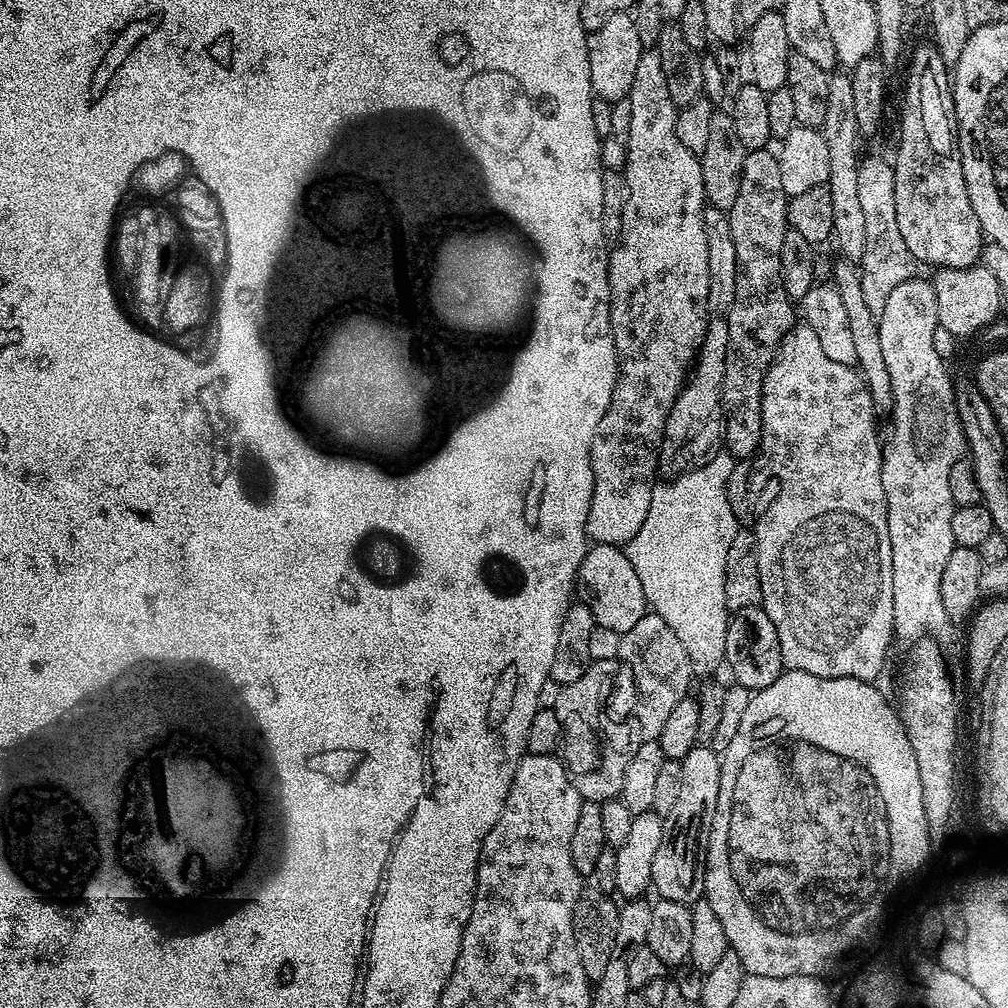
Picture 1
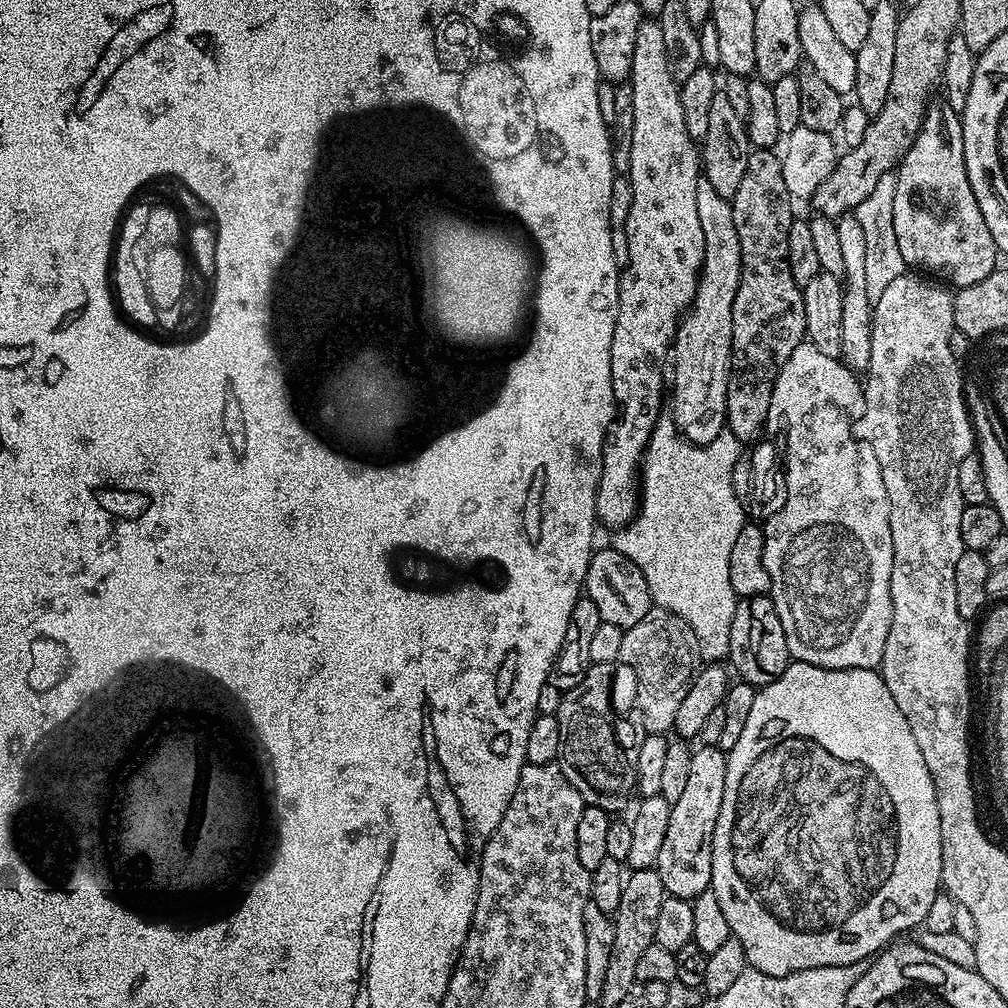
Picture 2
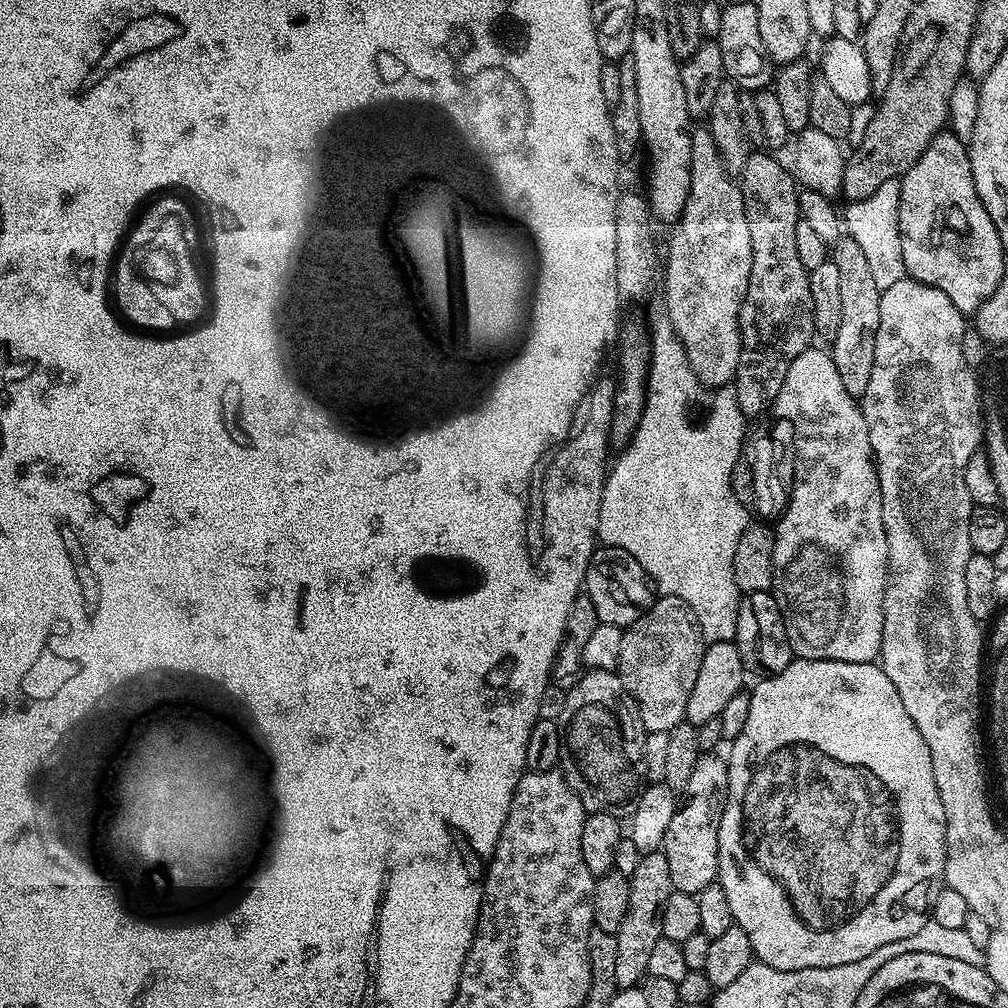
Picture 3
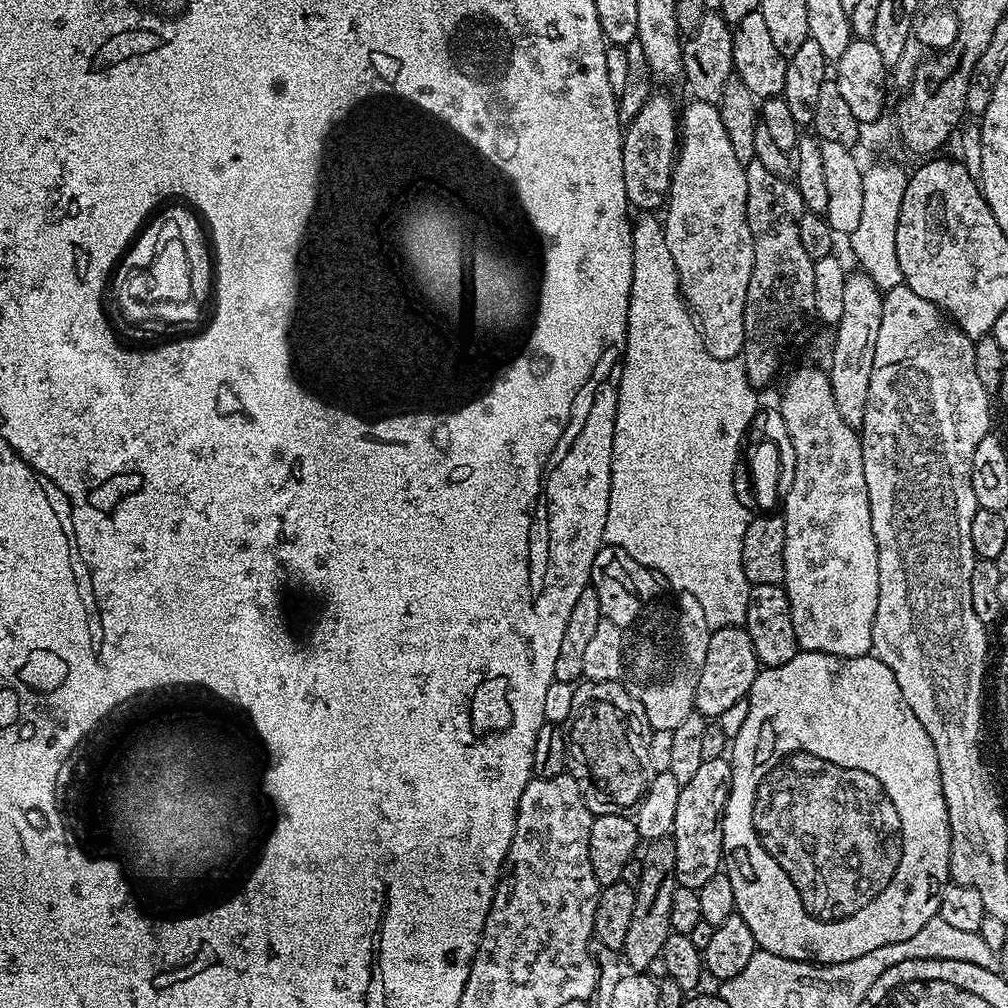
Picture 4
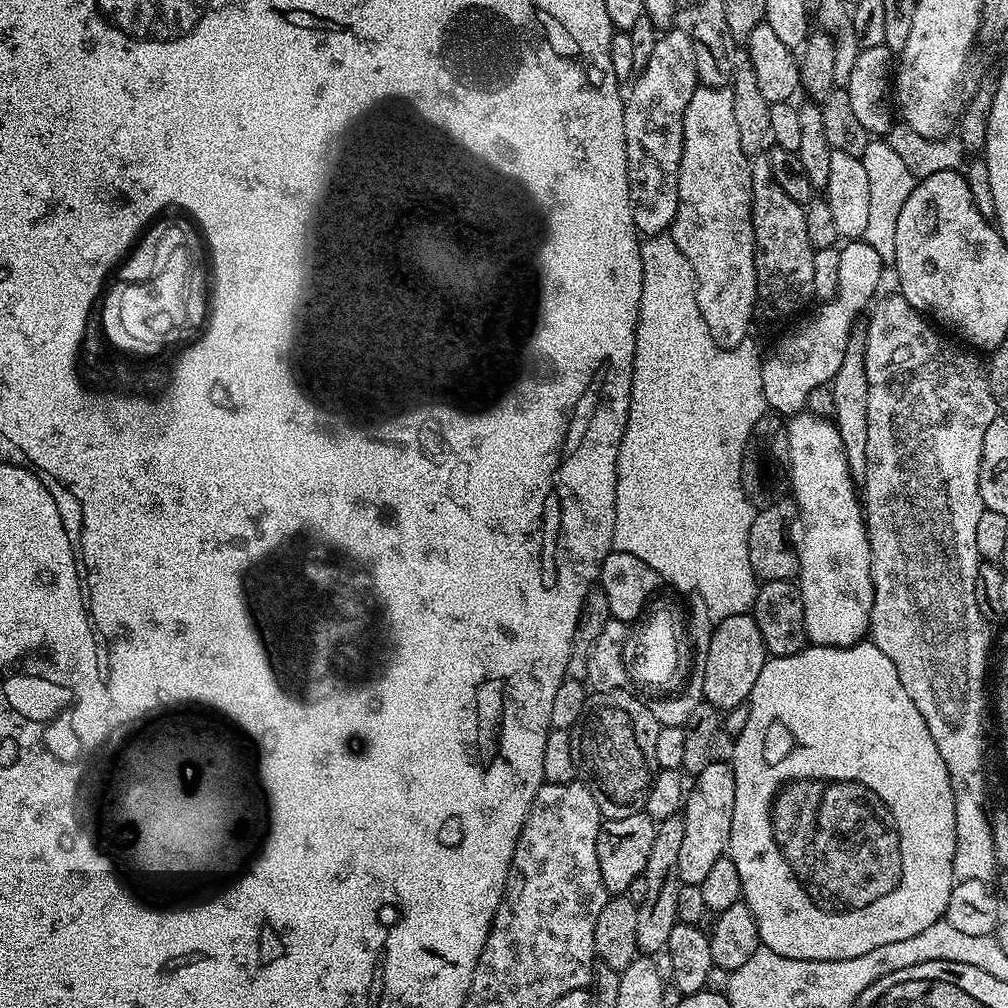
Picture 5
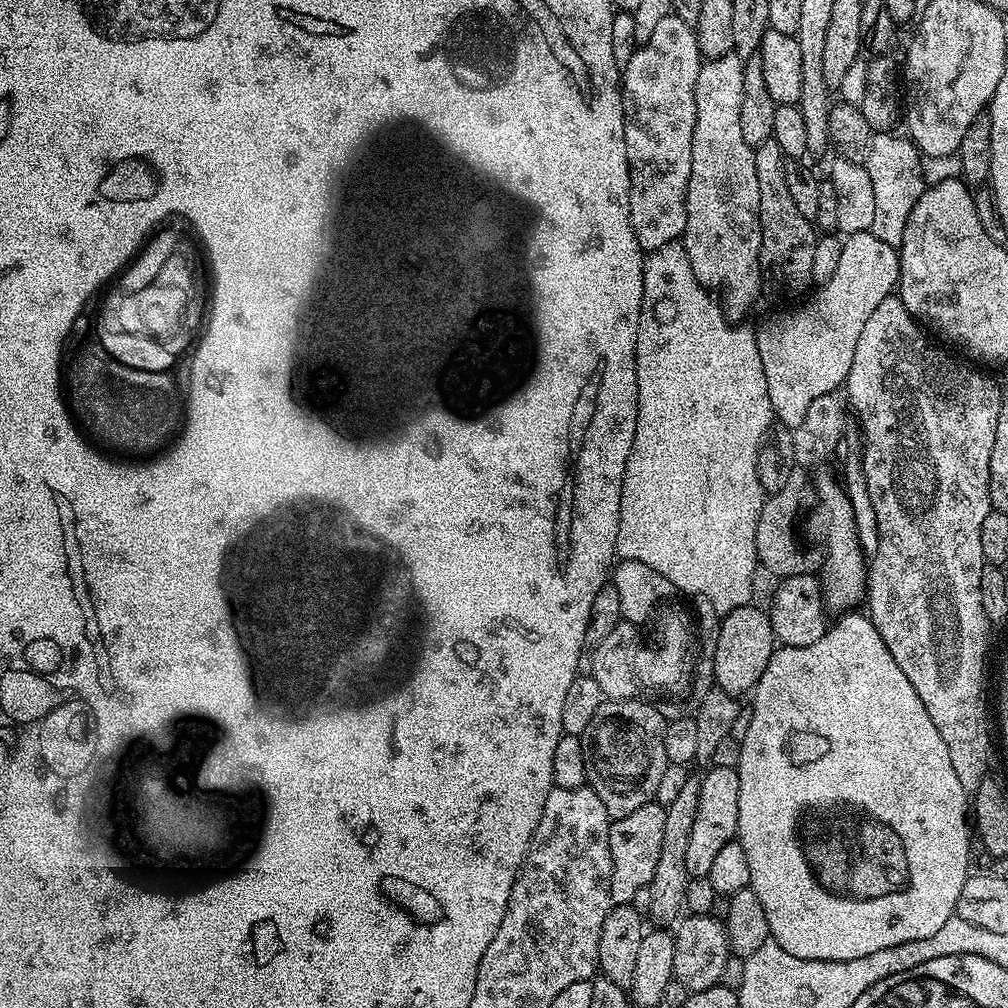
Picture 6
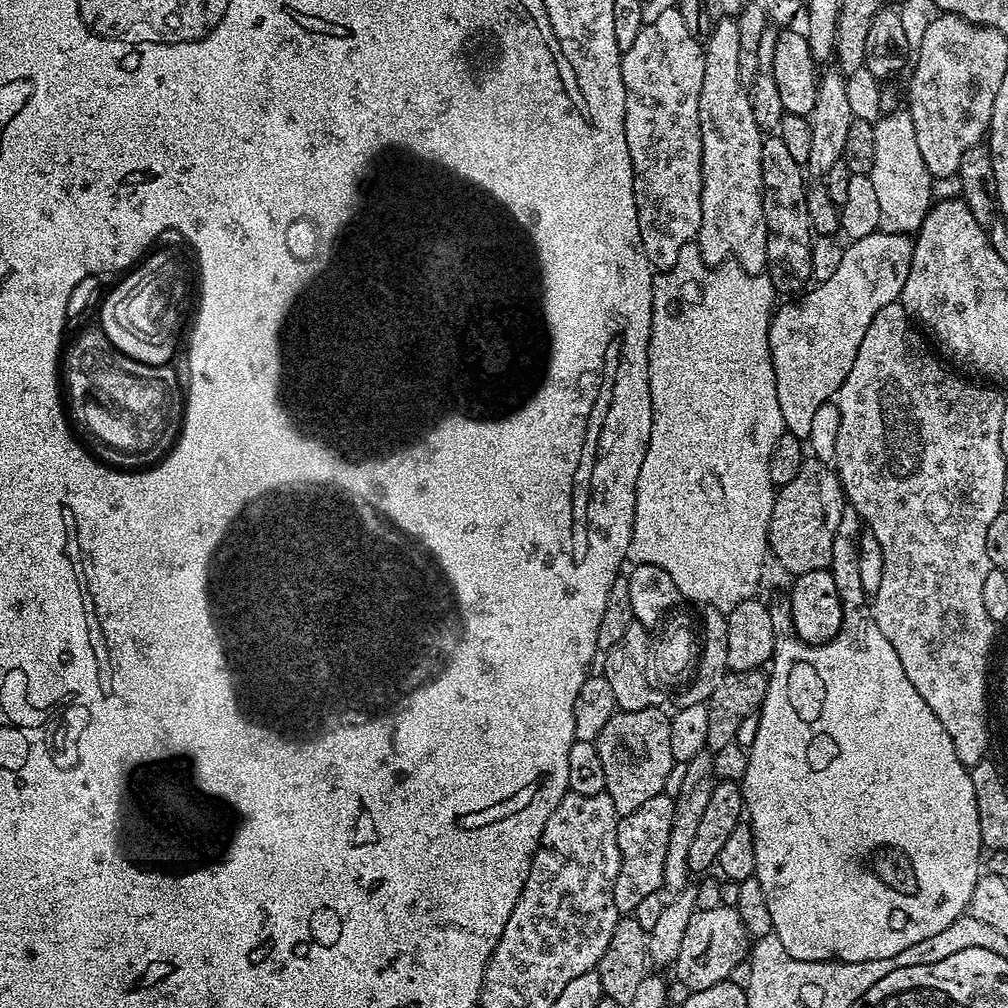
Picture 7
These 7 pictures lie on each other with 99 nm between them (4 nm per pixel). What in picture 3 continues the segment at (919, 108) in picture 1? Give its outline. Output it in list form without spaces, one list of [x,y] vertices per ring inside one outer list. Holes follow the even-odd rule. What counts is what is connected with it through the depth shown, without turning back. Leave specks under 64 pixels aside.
[[[952,131],[939,132],[900,180],[898,222],[905,273],[942,290],[960,312],[975,314],[1002,282],[1006,274],[1002,238],[978,198],[968,144]]]

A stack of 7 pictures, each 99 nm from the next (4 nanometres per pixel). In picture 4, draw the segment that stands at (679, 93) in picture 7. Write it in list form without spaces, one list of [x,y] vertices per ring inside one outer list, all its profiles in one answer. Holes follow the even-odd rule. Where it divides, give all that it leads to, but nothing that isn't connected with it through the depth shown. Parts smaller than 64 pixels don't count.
[[[653,94],[623,129],[622,178],[626,178],[626,198],[636,210],[656,210],[668,199],[672,167],[678,151],[678,108],[668,96]]]

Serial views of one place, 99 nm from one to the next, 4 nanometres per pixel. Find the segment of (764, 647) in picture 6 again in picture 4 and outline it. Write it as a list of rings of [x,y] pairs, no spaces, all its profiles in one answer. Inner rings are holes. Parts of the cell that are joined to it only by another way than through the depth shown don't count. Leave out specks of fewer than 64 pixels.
[[[747,628],[715,629],[710,638],[710,646],[706,646],[706,662],[702,662],[702,674],[698,678],[695,711],[705,718],[718,718],[728,707],[734,706],[734,702],[747,697],[761,667]]]

